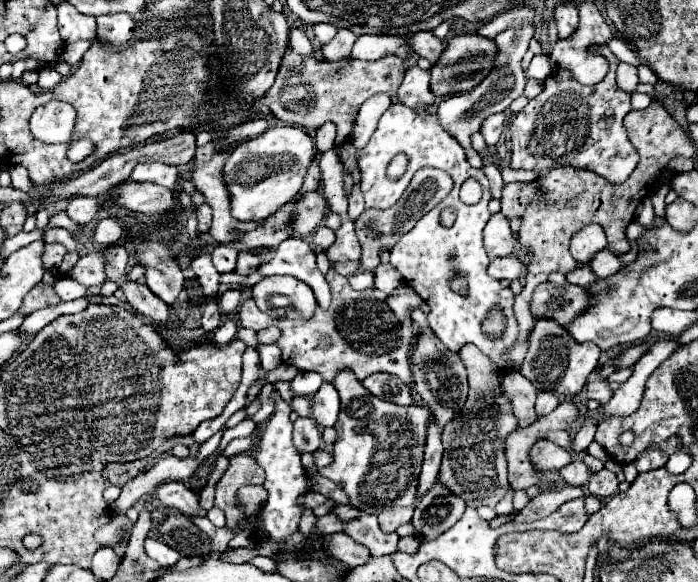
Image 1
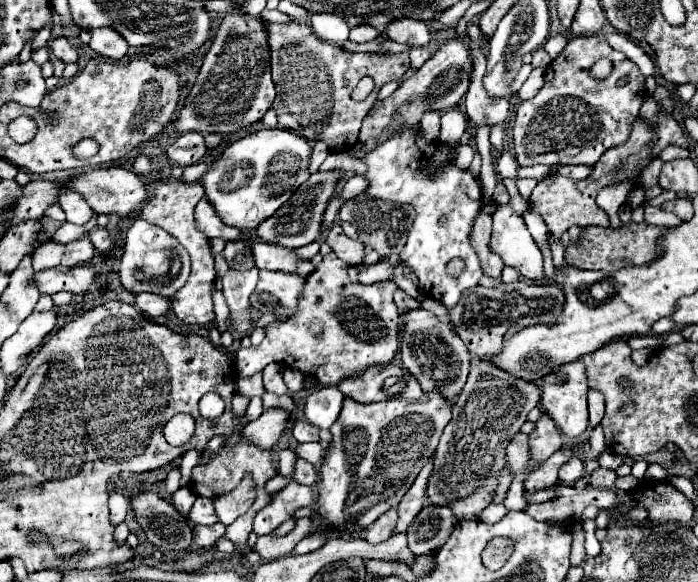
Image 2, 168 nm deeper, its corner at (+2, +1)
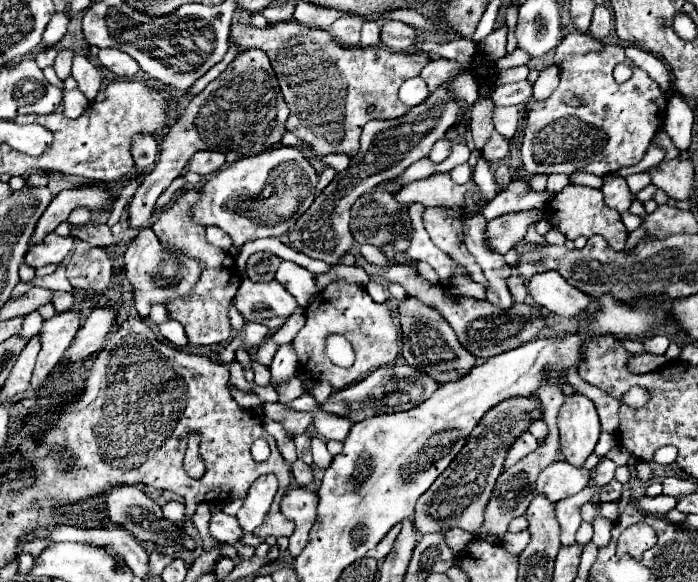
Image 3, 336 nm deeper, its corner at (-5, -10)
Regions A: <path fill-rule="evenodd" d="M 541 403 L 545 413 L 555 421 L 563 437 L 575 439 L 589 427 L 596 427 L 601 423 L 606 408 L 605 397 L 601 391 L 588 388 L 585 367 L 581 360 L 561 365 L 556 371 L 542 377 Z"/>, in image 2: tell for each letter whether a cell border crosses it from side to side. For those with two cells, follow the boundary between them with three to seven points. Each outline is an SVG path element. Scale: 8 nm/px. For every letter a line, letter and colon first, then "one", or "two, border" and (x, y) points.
A: two, border (588, 388), (587, 413), (590, 424)

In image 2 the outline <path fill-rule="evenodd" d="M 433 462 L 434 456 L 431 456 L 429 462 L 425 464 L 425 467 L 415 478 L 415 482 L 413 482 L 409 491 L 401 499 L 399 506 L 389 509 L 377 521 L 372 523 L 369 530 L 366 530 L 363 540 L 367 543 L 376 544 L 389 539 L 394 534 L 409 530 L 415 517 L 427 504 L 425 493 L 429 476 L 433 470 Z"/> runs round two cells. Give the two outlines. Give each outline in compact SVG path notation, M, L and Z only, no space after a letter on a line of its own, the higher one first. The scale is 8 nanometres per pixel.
M431 456L429 462L425 464L425 467L423 467L417 478L415 478L415 482L413 482L409 491L407 491L403 499L401 499L399 506L396 507L398 520L393 528L393 535L407 532L415 517L417 517L421 509L426 506L426 486L431 471L433 470L433 462L434 456Z
M396 508L389 509L369 526L363 540L367 541L367 543L376 544L389 539L389 537L393 536L393 528L397 524L397 520L398 511Z

